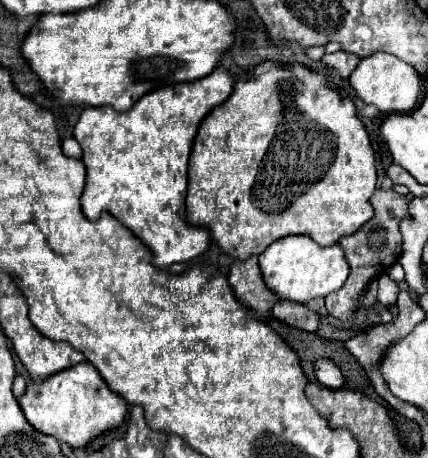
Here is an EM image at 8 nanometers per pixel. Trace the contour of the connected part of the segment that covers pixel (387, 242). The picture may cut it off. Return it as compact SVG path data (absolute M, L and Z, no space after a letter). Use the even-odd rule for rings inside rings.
M377 190L371 198L371 204L373 204L373 210L375 210L375 216L365 222L361 226L359 232L355 232L353 236L345 236L339 240L345 256L347 256L347 262L349 262L349 268L351 268L351 274L347 278L347 282L343 284L343 288L339 288L337 292L329 294L325 298L325 304L327 304L327 312L329 316L337 318L337 320L345 320L351 324L351 330L359 332L361 330L361 324L355 322L353 314L357 312L357 300L361 296L361 292L367 288L367 284L385 274L389 266L393 266L397 262L397 258L401 256L401 232L399 232L399 222L401 218L405 216L407 212L407 200L405 196L397 194L395 190Z

